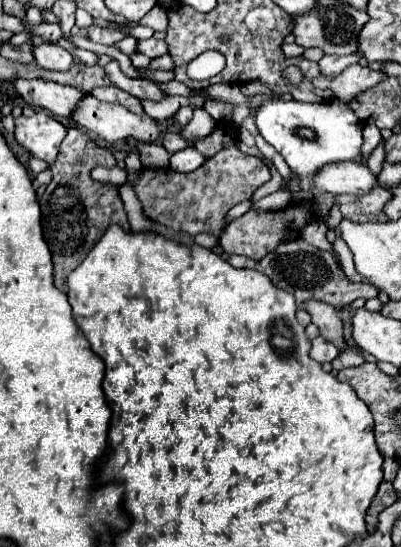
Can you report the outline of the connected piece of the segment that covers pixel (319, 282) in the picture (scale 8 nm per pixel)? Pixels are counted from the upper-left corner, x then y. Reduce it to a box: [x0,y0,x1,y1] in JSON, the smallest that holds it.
[228,239,378,311]

